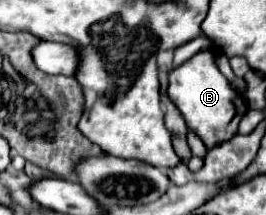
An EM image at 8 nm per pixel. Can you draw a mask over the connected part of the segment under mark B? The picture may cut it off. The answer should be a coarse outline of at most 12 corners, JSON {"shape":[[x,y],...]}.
{"shape":[[211,50],[171,70],[167,92],[207,148],[235,136],[243,96]]}

